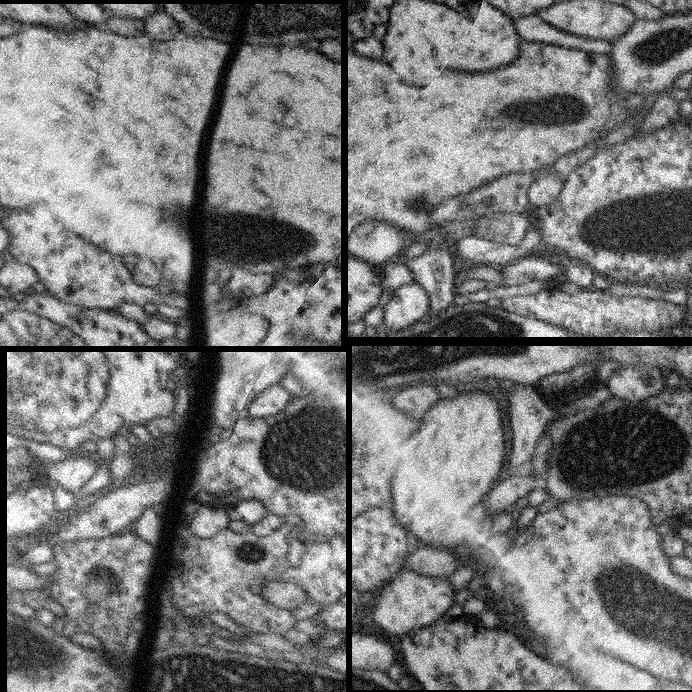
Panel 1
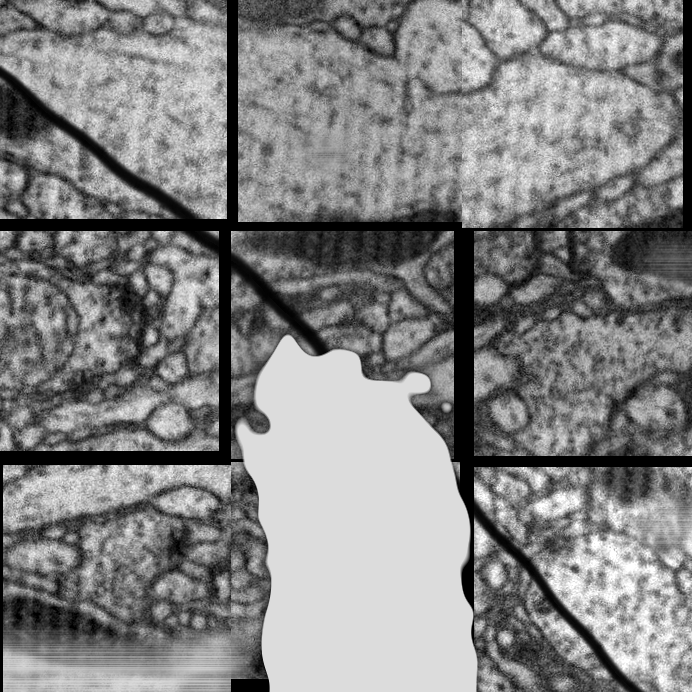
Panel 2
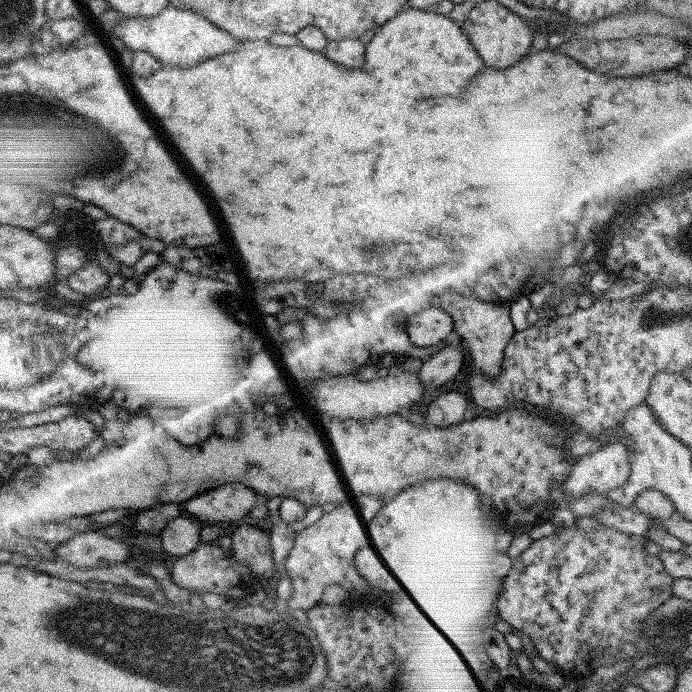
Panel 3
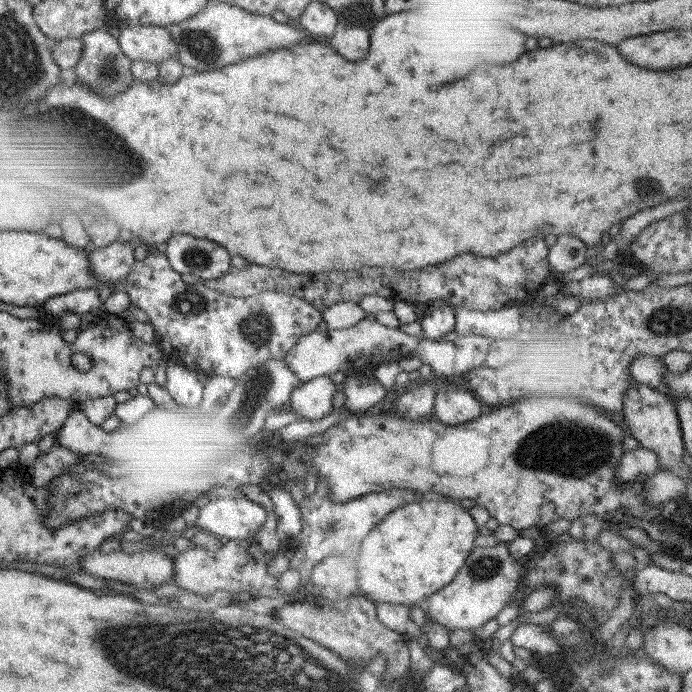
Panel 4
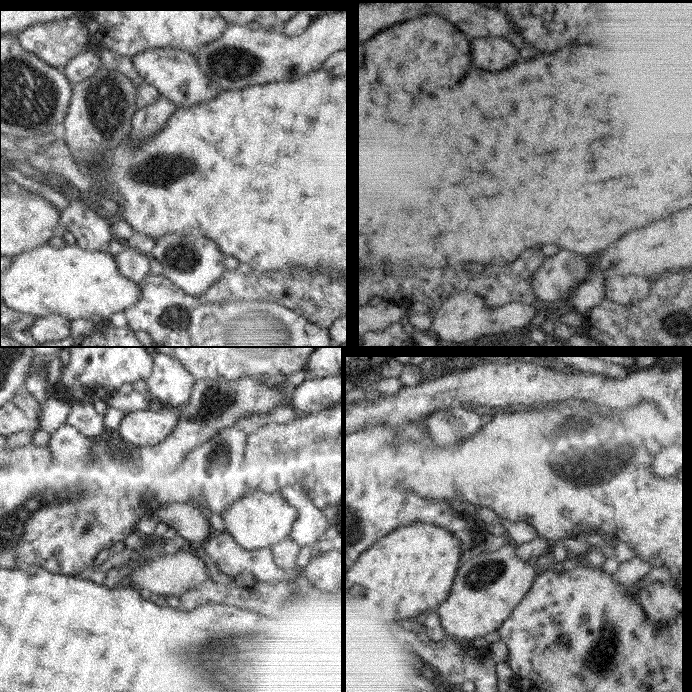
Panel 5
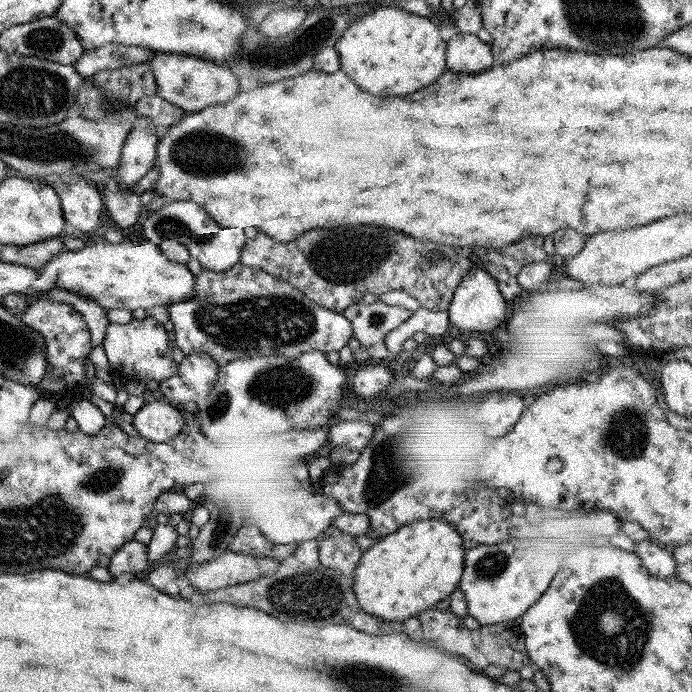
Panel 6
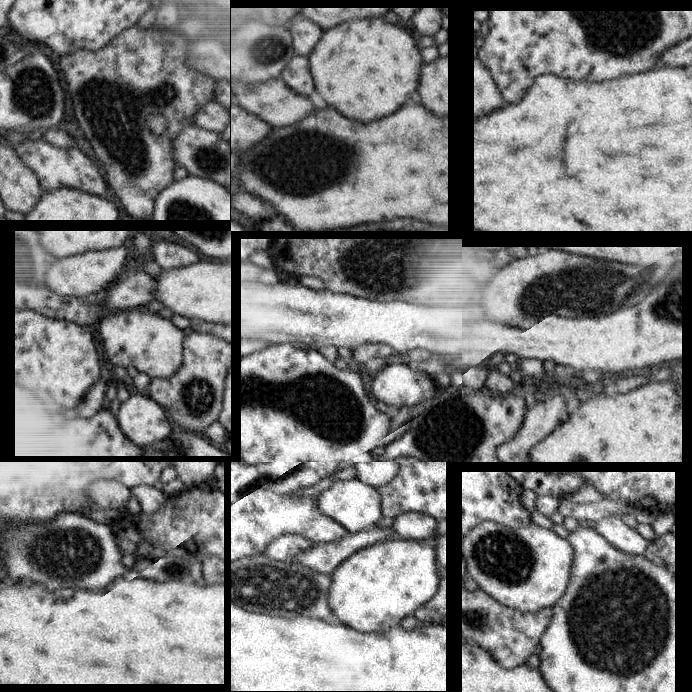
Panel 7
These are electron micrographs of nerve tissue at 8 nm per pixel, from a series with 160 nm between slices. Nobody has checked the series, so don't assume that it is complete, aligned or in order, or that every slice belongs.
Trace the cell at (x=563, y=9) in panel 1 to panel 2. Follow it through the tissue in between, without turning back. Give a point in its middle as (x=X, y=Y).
(x=620, y=44)

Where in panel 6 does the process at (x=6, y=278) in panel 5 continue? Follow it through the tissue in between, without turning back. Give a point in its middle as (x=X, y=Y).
(x=125, y=274)

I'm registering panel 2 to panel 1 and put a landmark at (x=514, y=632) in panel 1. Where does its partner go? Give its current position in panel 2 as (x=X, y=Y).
(x=525, y=640)

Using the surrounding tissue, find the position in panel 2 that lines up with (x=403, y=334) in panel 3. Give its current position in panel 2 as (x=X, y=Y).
(x=386, y=342)

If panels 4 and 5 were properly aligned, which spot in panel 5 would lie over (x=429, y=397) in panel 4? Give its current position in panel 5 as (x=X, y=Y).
(x=413, y=408)

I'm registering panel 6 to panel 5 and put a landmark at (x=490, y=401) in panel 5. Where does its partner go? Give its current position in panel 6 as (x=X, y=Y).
(x=516, y=388)

